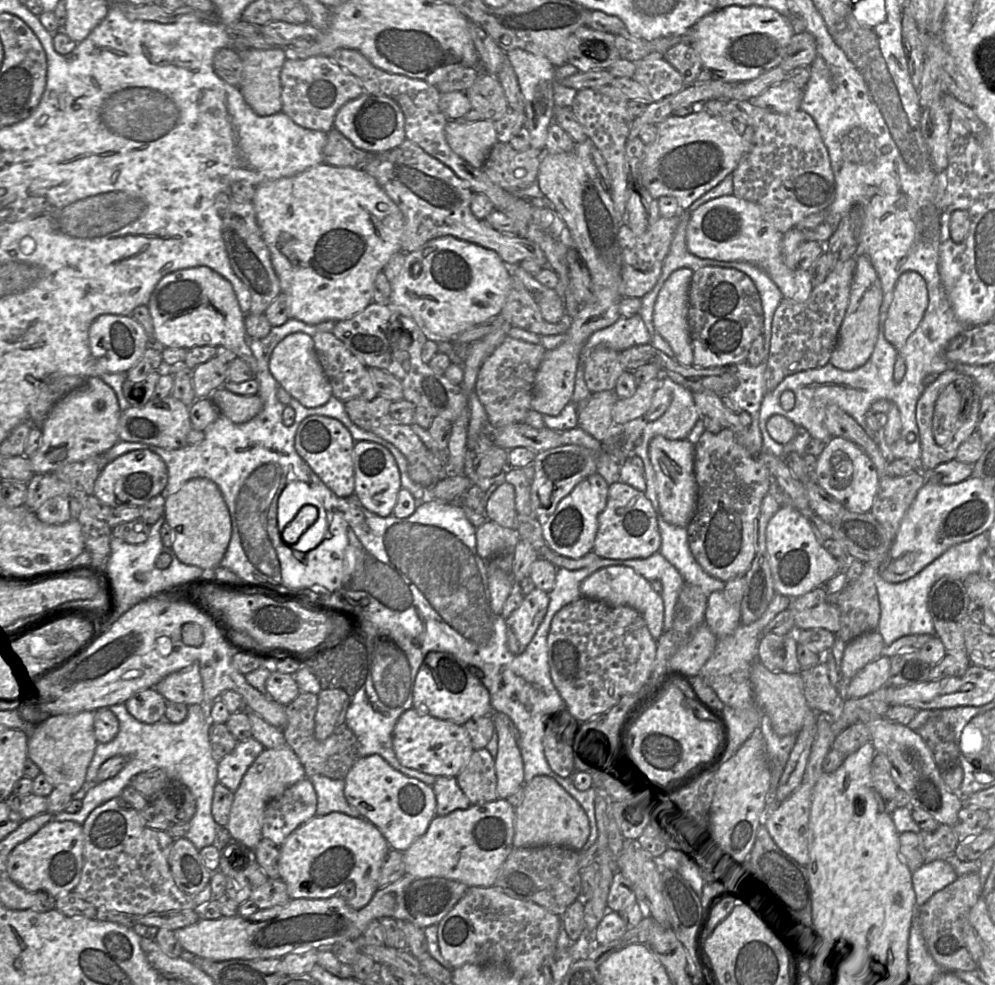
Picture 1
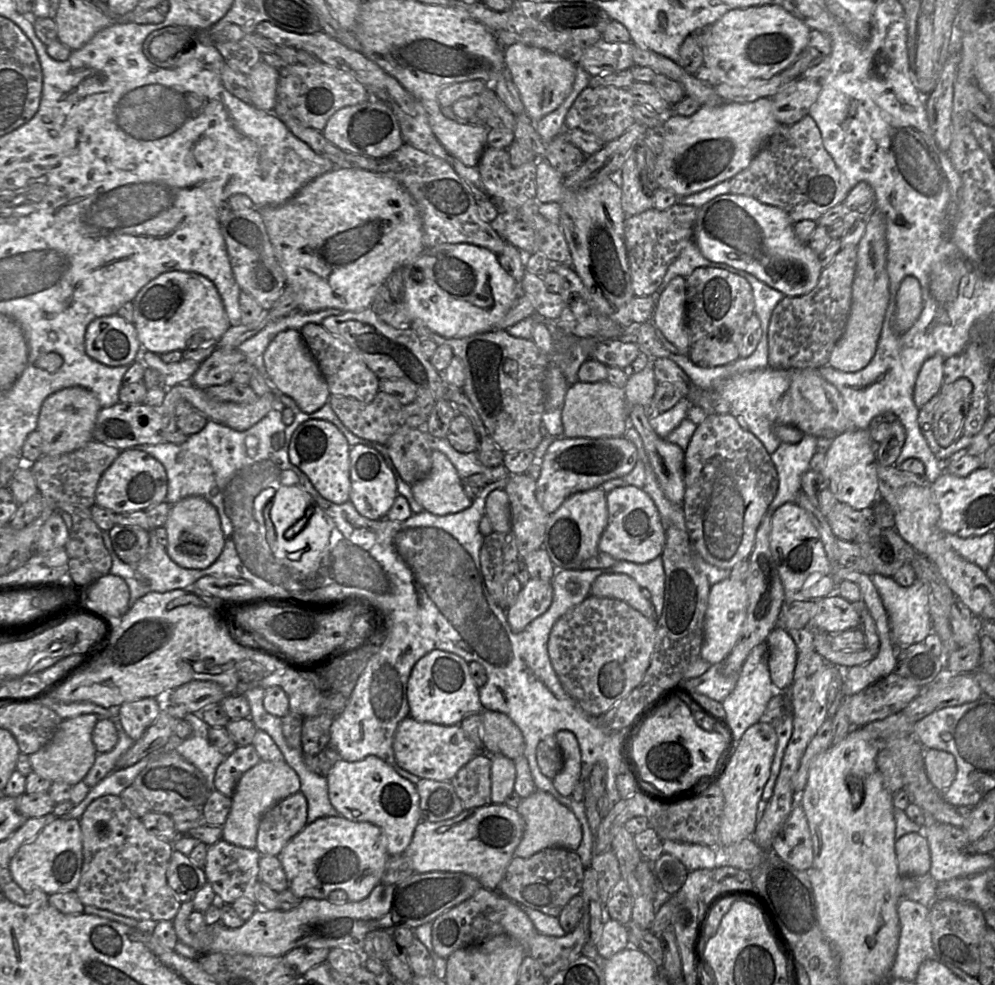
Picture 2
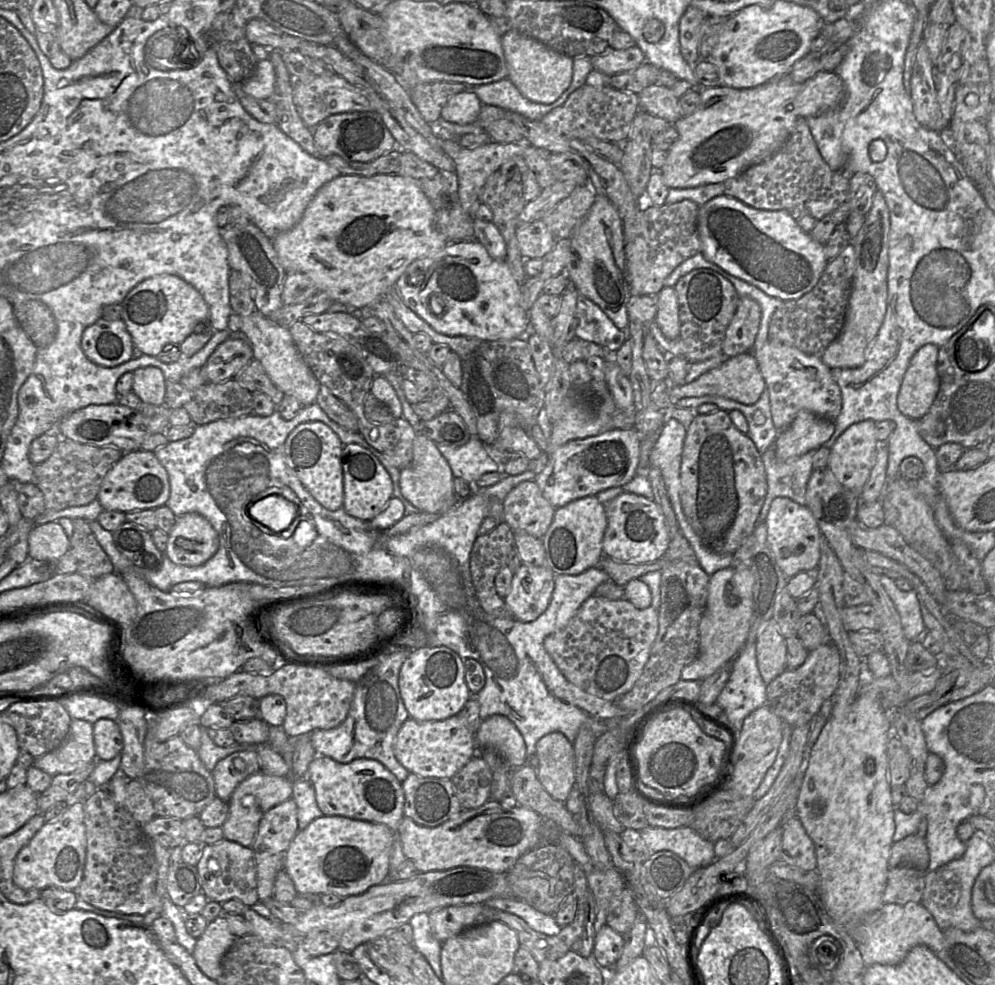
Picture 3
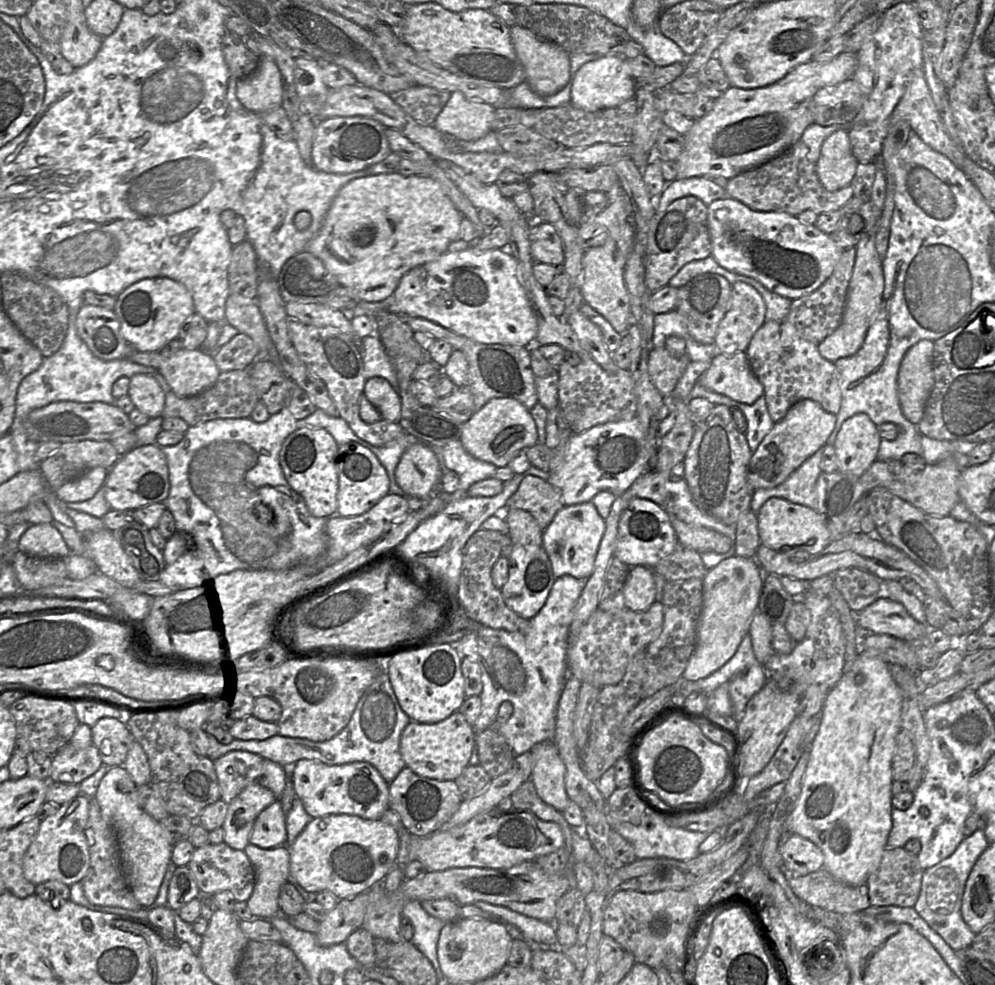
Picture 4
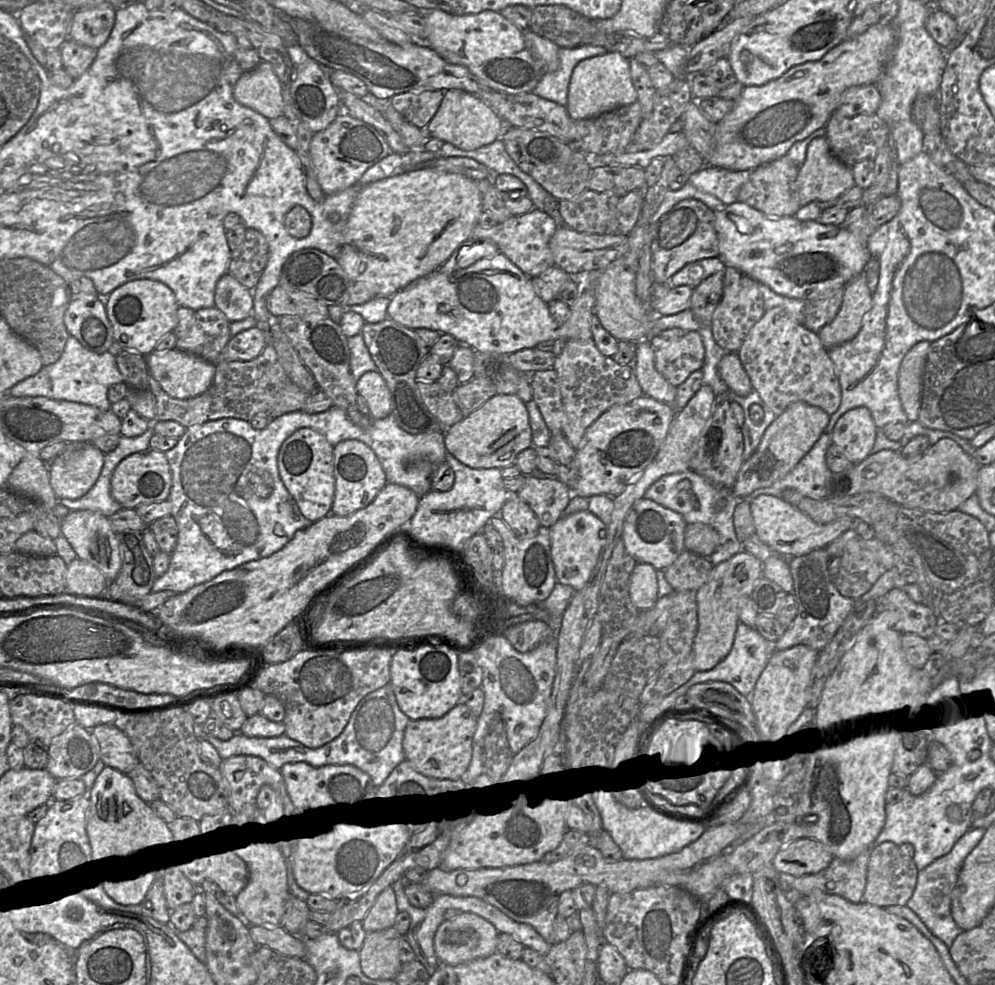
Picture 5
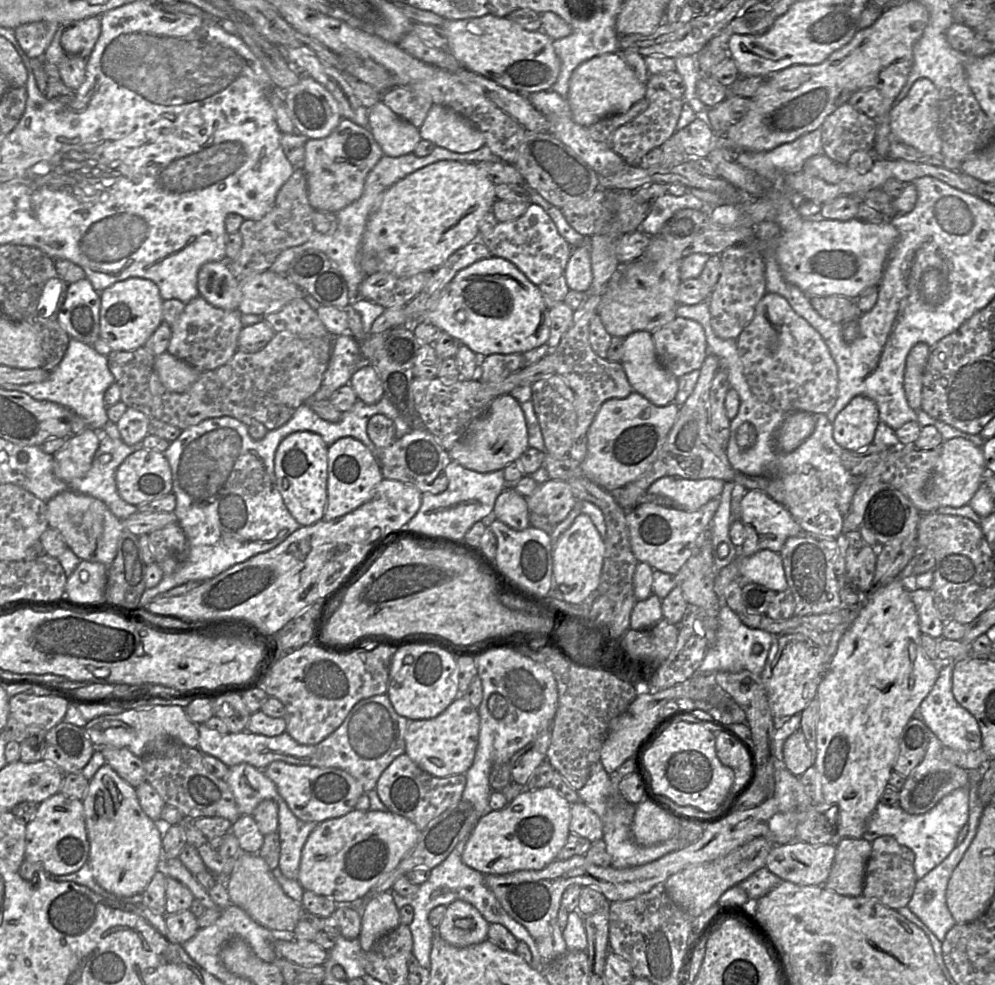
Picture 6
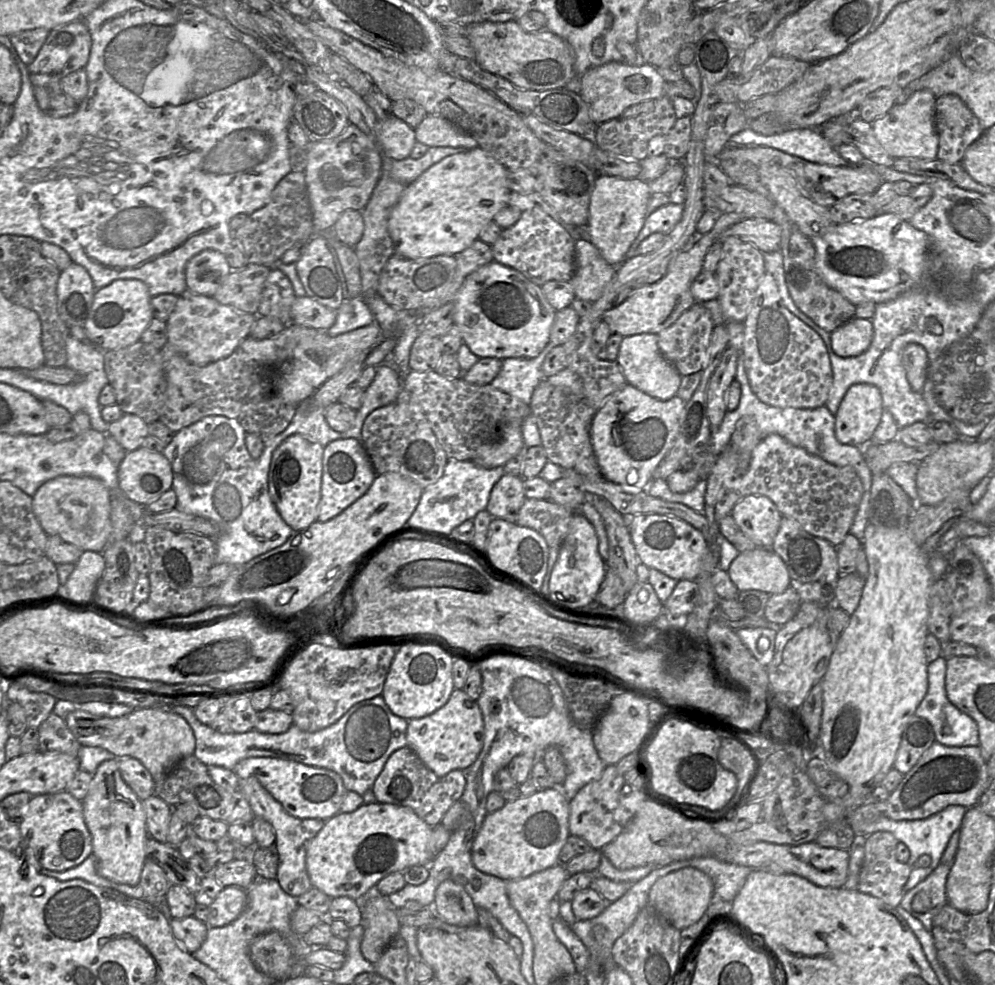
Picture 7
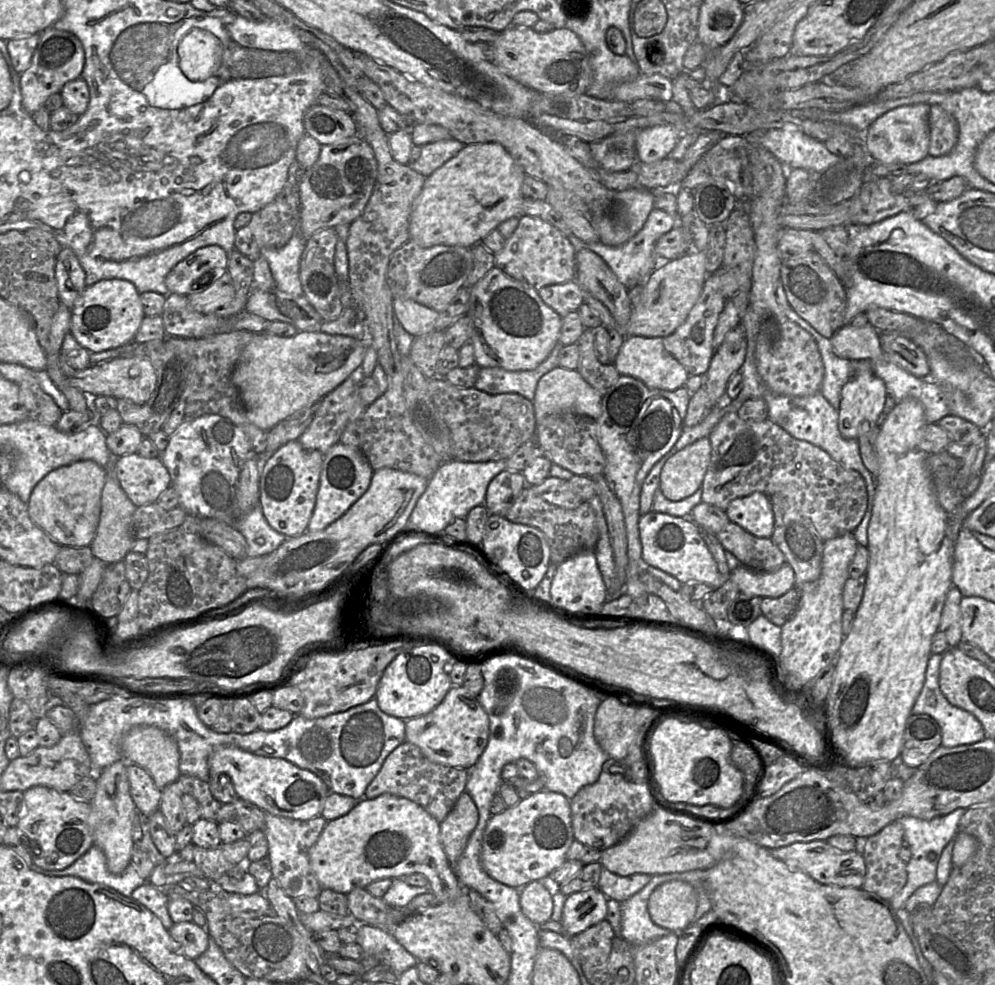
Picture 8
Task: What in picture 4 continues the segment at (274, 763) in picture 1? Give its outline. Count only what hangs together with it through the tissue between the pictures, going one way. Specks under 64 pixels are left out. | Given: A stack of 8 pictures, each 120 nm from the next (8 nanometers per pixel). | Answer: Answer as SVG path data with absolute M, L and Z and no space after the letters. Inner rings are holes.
M258 781L249 784L228 804L228 811L221 826L224 842L235 850L244 850L249 844L254 822L260 812L277 800L269 789Z

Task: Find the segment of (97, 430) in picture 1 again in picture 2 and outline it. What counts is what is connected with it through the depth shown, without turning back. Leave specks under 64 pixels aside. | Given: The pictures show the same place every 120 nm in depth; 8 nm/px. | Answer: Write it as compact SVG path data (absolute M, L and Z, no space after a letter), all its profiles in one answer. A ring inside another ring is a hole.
M80 386L62 389L46 398L41 406L37 425L42 437L42 454L67 454L93 441L96 418L101 409L96 395Z

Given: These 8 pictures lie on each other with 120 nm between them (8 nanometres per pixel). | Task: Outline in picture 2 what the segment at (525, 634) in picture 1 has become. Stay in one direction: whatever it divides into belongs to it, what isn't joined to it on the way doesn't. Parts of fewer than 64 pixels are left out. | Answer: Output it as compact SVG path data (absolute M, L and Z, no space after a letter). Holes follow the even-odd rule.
M531 578L522 587L516 602L506 610L512 631L523 631L533 620L548 610L552 600L552 581Z

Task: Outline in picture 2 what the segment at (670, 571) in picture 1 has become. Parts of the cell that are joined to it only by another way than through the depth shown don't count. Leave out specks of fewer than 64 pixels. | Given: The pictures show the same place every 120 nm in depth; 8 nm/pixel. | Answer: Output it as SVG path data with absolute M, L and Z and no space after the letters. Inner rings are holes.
M658 556L644 564L618 561L614 566L604 568L605 573L625 574L633 578L641 588L650 592L650 601L654 606L656 617L662 614L665 590L665 572L662 557Z

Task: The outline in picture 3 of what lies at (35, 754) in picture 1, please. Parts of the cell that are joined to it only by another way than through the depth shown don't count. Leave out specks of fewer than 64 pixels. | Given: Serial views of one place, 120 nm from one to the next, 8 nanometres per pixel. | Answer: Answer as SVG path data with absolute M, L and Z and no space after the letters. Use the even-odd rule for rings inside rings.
M72 719L69 733L63 743L56 749L36 757L33 765L55 776L83 769L96 759L93 724Z

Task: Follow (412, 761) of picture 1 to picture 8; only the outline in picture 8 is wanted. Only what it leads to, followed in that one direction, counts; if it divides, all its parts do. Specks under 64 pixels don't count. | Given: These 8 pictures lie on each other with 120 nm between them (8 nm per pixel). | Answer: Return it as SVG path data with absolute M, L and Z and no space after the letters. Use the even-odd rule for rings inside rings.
M463 686L449 689L442 702L431 712L405 720L406 741L418 746L422 753L432 762L460 769L471 769L483 753L489 738L489 718L478 701L478 696L471 694Z

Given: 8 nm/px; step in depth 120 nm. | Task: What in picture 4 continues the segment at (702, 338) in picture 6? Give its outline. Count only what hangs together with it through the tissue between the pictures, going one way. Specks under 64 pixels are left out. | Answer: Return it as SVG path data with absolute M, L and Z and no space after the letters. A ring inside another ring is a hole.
M654 347L648 355L649 376L659 391L668 400L690 362L687 354L672 356L665 347Z

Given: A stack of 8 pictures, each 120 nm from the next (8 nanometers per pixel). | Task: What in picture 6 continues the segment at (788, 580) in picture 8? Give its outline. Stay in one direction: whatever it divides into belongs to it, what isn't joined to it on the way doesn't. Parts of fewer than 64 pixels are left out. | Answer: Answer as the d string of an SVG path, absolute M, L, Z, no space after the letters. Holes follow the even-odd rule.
M740 549L740 554L738 556L738 567L739 567L740 581L743 584L757 583L767 587L768 589L774 590L776 592L783 592L789 588L785 576L783 561L780 554L777 552L768 549L763 549L750 556L741 556L741 549Z

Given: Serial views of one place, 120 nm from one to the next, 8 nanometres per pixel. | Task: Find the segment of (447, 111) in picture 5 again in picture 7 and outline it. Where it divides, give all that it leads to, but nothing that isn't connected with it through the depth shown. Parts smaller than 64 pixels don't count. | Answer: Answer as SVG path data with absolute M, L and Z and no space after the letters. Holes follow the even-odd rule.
M426 114L414 131L416 141L428 147L463 147L466 149L478 147L473 137L440 116Z

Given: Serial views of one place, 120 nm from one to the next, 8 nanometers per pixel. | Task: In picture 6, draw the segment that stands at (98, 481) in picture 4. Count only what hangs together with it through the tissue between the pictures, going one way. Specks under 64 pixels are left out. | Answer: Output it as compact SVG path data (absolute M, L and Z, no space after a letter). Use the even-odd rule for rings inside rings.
M87 427L67 438L65 445L53 455L53 472L62 481L84 477L92 466L99 447L99 434Z

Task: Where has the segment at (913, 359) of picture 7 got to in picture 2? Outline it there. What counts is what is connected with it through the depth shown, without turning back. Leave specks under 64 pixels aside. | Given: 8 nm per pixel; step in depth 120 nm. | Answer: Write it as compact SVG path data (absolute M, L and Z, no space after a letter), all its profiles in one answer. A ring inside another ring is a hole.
M936 354L923 363L913 393L917 408L920 409L941 390L944 360L941 354Z

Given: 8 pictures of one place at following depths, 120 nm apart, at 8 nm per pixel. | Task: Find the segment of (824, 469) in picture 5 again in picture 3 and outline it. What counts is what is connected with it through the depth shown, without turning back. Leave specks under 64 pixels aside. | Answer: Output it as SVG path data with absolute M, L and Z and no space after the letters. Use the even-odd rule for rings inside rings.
M774 445L762 454L768 490L759 522L766 520L771 503L777 497L788 497L800 505L807 505L806 488L814 470L813 457L816 451L811 450L785 462L776 458Z

